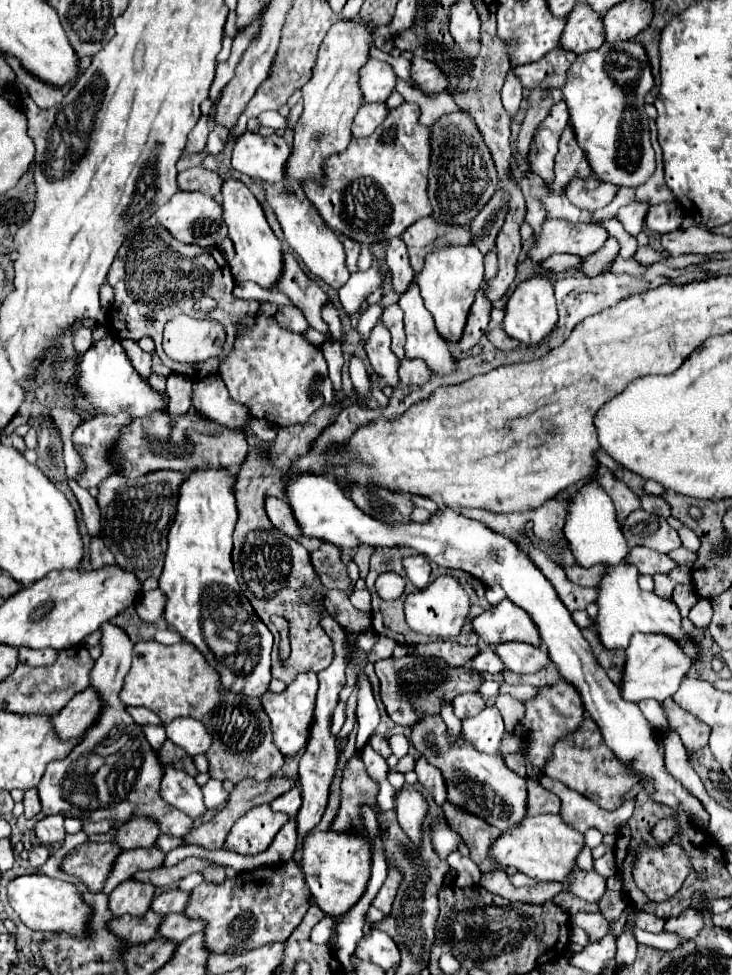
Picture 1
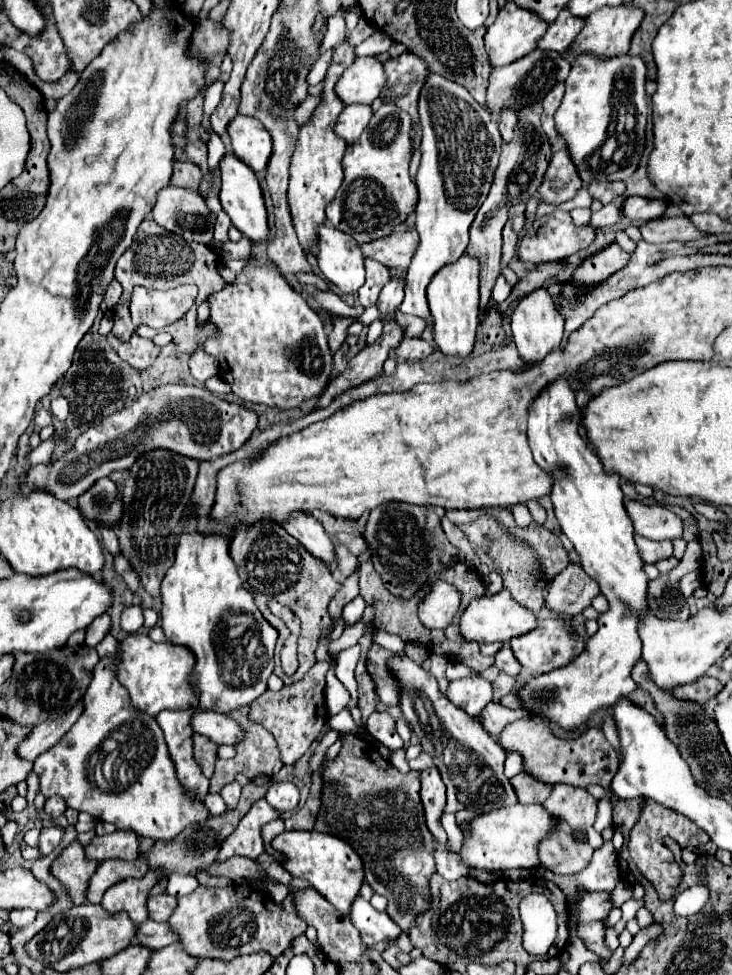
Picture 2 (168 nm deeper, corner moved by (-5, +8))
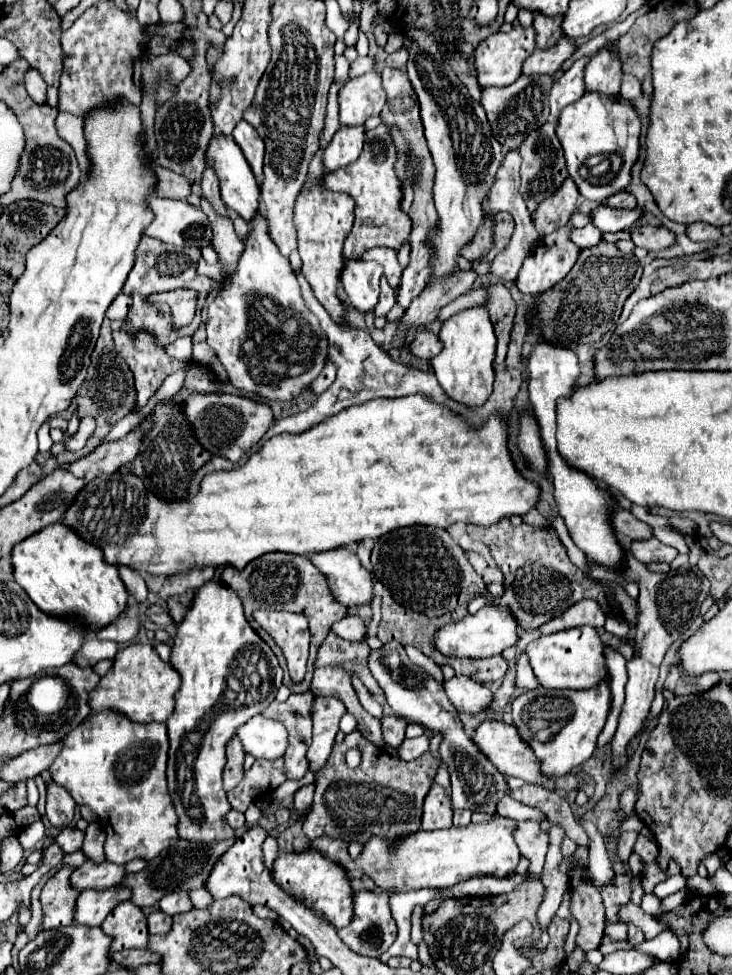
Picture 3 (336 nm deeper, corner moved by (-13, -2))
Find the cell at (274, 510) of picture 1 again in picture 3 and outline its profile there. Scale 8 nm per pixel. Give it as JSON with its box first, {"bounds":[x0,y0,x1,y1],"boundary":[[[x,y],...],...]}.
{"bounds":[311,547,371,607],"boundary":[[[335,547],[311,555],[311,563],[327,577],[329,589],[345,607],[367,605],[371,601],[371,575],[347,547]]]}

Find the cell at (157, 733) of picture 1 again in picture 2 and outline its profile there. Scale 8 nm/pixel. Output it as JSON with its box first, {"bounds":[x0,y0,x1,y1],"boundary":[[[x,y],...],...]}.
{"bounds":[205,795,227,815],"boundary":[[[205,795],[205,807],[209,809],[209,813],[211,815],[221,815],[223,811],[227,811],[227,805],[225,805],[225,801],[223,801],[223,797],[221,795]]]}

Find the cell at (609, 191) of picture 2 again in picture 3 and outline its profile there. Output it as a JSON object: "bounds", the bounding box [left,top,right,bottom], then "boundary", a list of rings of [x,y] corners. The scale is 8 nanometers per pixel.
{"bounds":[607,191,637,209],"boundary":[[[621,191],[621,193],[611,195],[611,199],[607,199],[607,205],[611,205],[611,207],[627,207],[627,209],[637,207],[635,197],[631,197],[627,191]]]}

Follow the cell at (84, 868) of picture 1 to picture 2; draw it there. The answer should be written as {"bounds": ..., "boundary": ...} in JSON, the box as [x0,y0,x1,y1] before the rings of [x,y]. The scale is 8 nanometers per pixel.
{"bounds":[51,841,97,905],"boundary":[[[73,841],[69,847],[61,851],[61,855],[51,863],[51,875],[61,881],[61,885],[67,889],[71,901],[75,905],[85,903],[85,891],[87,881],[95,873],[97,863],[89,861],[83,853],[83,847],[79,841]]]}

